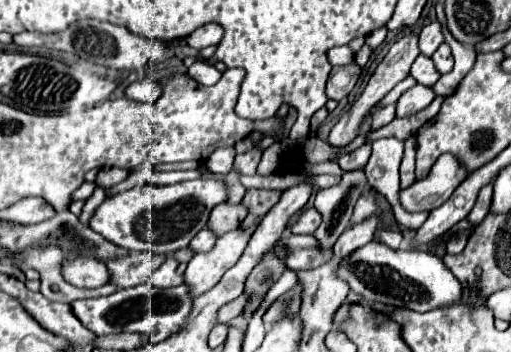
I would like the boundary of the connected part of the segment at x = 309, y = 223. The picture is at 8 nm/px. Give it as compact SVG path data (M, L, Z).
M311 207L311 209L305 209L289 229L299 235L311 235L317 229L317 223L321 223L321 215L317 215L317 211L313 211Z

